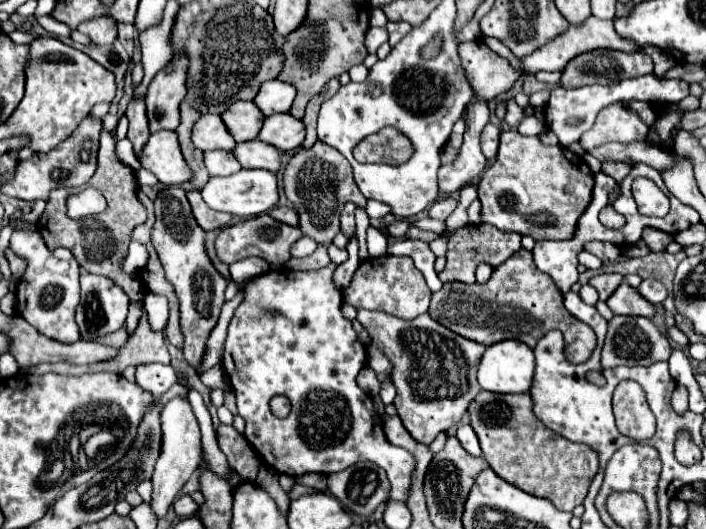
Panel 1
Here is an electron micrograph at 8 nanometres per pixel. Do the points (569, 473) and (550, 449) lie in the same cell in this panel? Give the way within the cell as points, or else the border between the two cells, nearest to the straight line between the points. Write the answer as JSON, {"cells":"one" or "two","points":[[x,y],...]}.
{"cells":"one","points":[[557,461]]}

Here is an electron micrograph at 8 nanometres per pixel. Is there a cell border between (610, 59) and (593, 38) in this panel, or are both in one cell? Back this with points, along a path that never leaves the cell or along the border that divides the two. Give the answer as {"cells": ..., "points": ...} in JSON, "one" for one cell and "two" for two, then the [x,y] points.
{"cells":"two","points":[[565,66],[568,65],[570,60],[576,59],[576,56],[601,49],[619,50],[620,52],[627,53],[639,52]]}

